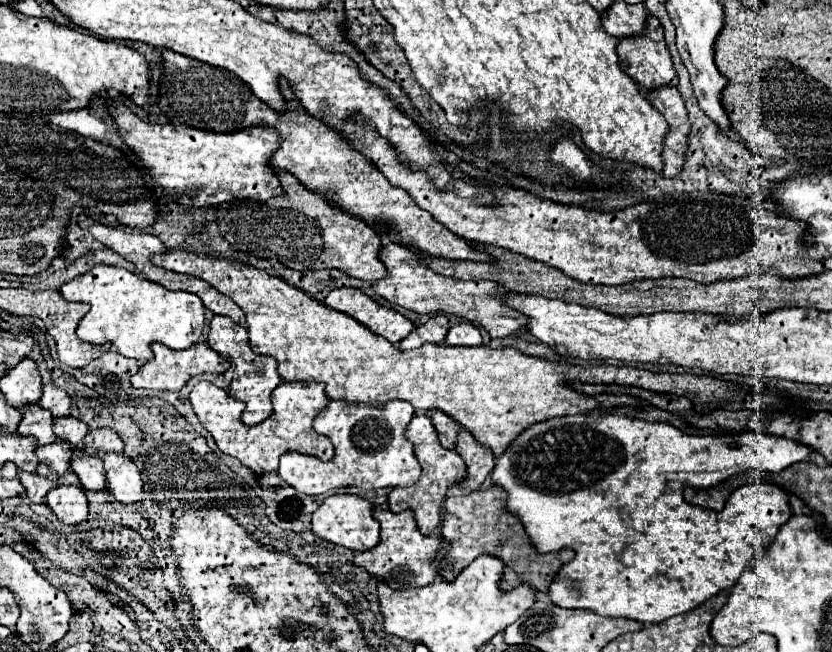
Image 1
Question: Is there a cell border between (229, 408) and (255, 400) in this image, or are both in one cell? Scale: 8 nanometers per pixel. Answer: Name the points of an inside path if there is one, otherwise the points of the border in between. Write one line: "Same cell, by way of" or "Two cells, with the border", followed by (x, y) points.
Two cells, with the border (227, 390), (234, 399), (241, 401), (245, 406), (240, 417), (244, 425), (259, 425), (270, 417), (273, 413), (272, 402)

